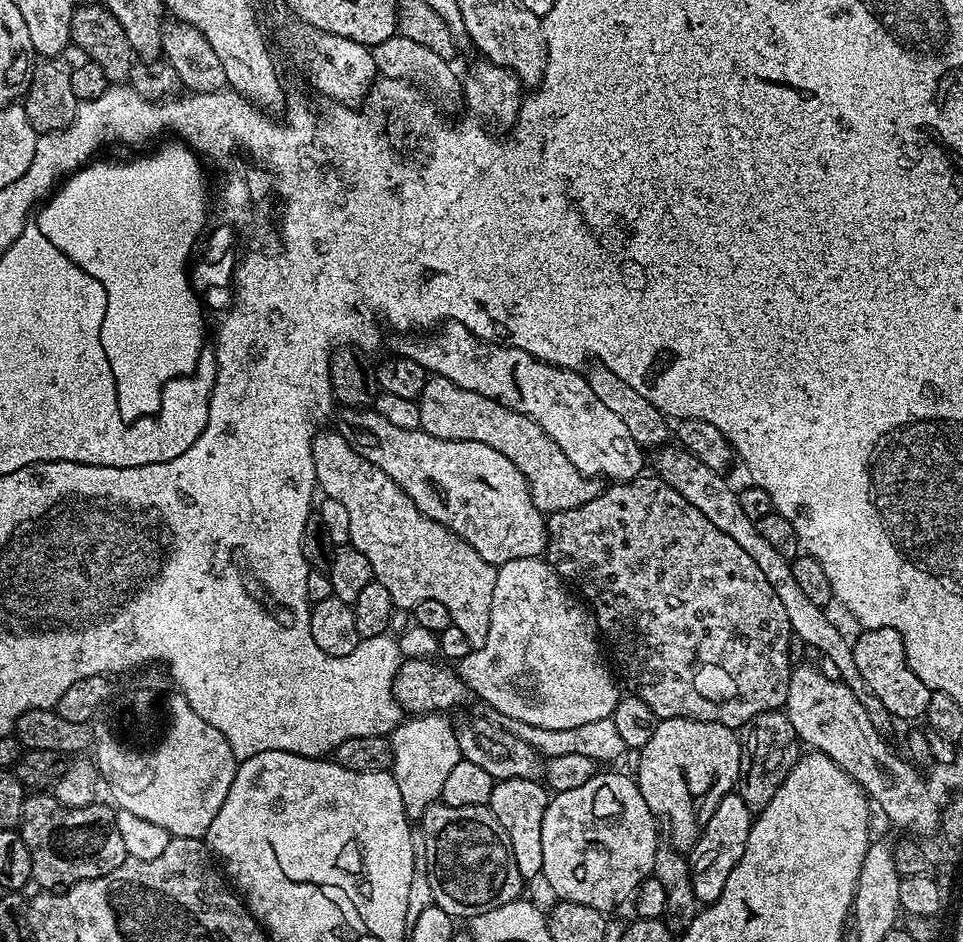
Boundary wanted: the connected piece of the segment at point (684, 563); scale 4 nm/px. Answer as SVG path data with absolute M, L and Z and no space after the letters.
M641 474L632 480L609 483L600 491L598 498L590 498L586 506L551 513L546 520L546 560L556 569L561 579L586 601L596 618L599 631L605 639L607 637L610 640L616 660L633 686L633 693L649 706L653 717L660 720L712 720L715 724L739 730L758 714L783 709L789 696L793 665L788 664L788 647L794 644L790 618L786 618L786 609L783 608L774 586L770 586L766 574L762 574L758 562L754 562L754 558L750 558L750 554L746 554L746 550L742 550L742 546L738 546L738 542L734 542L730 534L718 530L718 526L714 526L714 522L710 522L710 518L706 518L706 514L702 514L698 506L690 506L690 502L686 502L686 498L682 498L682 494L671 488L659 474L648 475Z

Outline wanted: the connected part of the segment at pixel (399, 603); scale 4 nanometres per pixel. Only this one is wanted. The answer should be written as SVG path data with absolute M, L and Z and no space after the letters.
M317 431L312 437L312 453L316 463L316 482L323 495L329 500L342 502L346 506L346 514L350 514L350 543L366 558L372 567L375 580L382 582L386 590L390 590L390 598L397 609L410 610L418 602L426 598L434 598L450 610L452 624L466 634L473 649L482 647L486 642L487 631L490 630L490 604L493 601L494 584L497 565L486 562L474 546L470 546L461 536L455 536L446 526L434 522L414 506L414 502L386 474L374 464L368 463L348 445L348 438L336 432Z

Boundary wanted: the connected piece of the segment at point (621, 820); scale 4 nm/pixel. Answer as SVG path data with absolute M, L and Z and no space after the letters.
M597 771L596 775L590 778L590 782L585 782L583 786L577 786L575 790L555 793L555 795L549 799L548 805L546 806L546 814L542 818L542 880L545 880L545 882L552 887L553 894L560 900L578 902L582 906L590 906L599 912L605 914L611 913L611 908L618 907L627 896L629 899L629 897L635 893L636 888L640 885L640 881L652 875L654 854L658 847L656 827L658 828L658 821L656 817L653 816L650 806L646 806L646 798L642 798L640 788L636 785L636 781L631 775L623 776L620 772Z

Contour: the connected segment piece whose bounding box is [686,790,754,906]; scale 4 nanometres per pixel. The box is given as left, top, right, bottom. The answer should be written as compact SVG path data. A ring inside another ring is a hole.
M739 791L729 792L722 802L718 802L718 810L710 814L710 822L700 832L698 842L687 853L688 869L692 875L692 885L697 901L701 905L713 904L720 897L726 886L726 878L730 878L730 870L738 866L744 853L746 838L750 838L754 813L742 802Z

